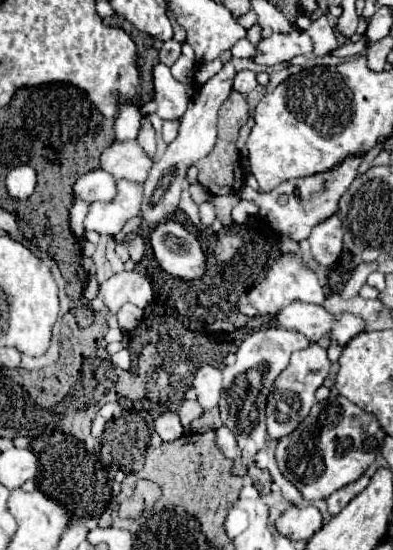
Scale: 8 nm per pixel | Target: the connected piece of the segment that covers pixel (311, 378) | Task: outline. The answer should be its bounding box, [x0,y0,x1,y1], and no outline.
[266,344,330,440]

